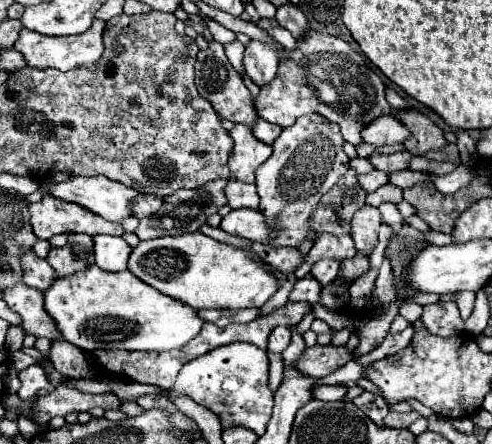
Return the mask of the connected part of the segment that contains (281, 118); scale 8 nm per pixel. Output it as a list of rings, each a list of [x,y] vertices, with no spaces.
[[[312,31],[308,41],[298,41],[298,49],[288,53],[292,59],[280,61],[278,77],[274,77],[270,89],[262,89],[256,99],[256,111],[266,121],[288,127],[300,115],[320,113],[340,125],[342,137],[348,143],[362,145],[362,129],[376,117],[392,113],[384,93],[386,87],[374,73],[374,65],[352,51],[346,41]]]

